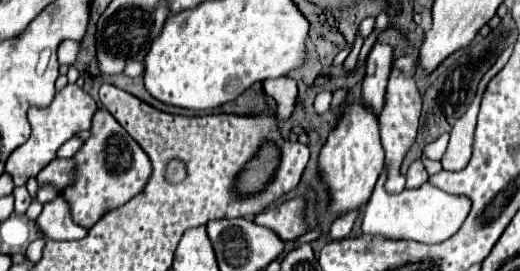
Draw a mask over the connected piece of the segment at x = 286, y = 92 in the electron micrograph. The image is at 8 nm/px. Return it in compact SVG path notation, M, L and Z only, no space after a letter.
M283 76L267 79L263 82L263 88L265 93L275 99L278 104L278 120L280 122L286 121L294 110L295 99L298 94L297 82L292 78Z

